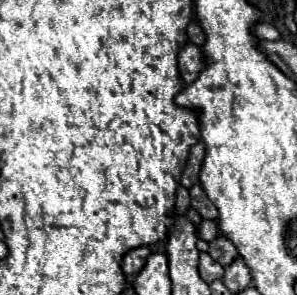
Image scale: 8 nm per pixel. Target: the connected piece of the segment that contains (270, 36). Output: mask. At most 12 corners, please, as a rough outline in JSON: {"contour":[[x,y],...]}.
{"contour":[[267,22],[255,26],[255,34],[263,40],[279,40],[277,28]]}

